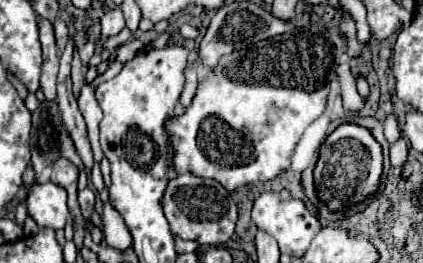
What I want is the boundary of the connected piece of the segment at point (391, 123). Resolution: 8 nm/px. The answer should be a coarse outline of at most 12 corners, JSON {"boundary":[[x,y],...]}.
{"boundary":[[394,117],[384,121],[384,135],[388,143],[402,137]]}

